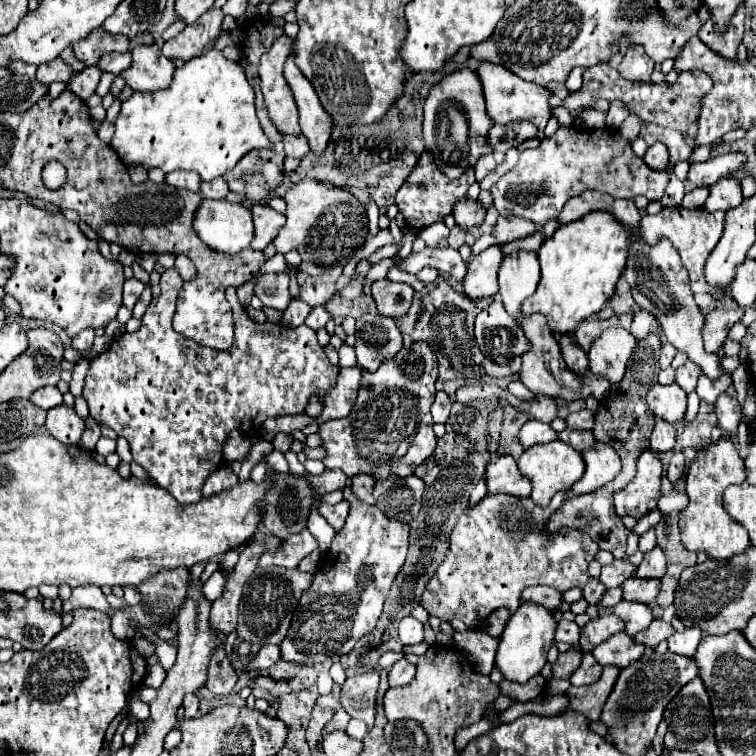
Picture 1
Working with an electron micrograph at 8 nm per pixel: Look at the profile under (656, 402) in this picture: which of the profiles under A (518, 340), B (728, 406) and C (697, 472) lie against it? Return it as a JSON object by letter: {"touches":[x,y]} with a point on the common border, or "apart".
{"A":"apart","B":"apart","C":"apart"}

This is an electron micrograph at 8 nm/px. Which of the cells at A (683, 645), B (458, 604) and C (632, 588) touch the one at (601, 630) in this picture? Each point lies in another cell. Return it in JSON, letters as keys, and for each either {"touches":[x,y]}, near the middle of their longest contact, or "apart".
{"A":"apart","B":"apart","C":"apart"}

